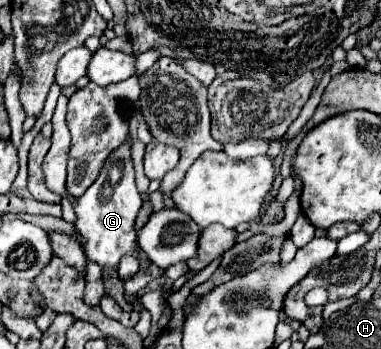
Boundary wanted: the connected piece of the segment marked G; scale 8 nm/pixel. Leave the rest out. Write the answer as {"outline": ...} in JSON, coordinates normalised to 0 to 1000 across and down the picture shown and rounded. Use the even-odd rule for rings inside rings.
{"outline":[[[336,398],[336,410],[325,410],[289,444],[252,524],[194,582],[194,610],[199,610],[194,656],[210,679],[220,731],[231,748],[257,754],[268,771],[304,771],[325,731],[346,731],[357,742],[367,736],[367,713],[357,708],[352,628],[362,599],[373,593],[373,564],[352,524],[341,415],[346,404]]]}

